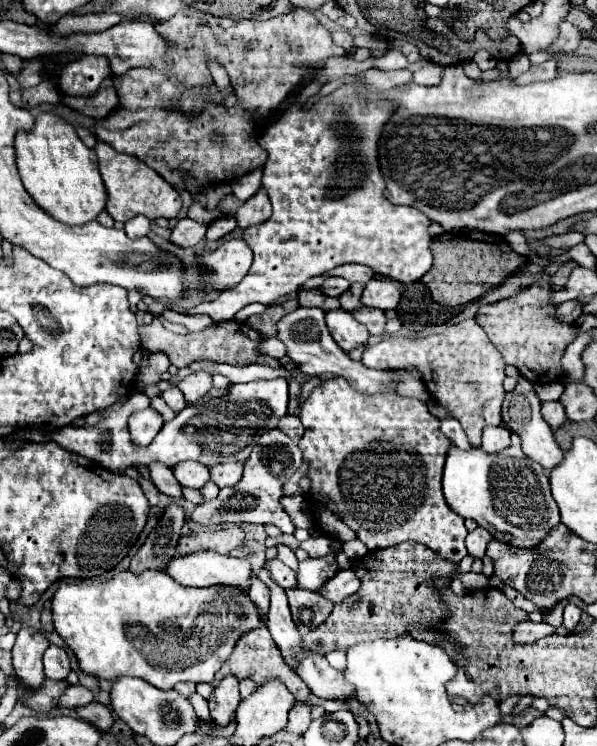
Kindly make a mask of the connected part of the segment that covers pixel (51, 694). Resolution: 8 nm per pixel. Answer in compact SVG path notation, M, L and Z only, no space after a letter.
M46 679L46 681L44 681L44 687L42 687L36 695L28 695L28 691L24 691L24 687L18 685L18 681L16 681L16 687L18 687L18 699L20 699L24 705L28 705L28 707L34 709L34 711L48 713L48 711L52 711L54 707L58 707L60 695L68 689L68 683L66 683L66 681Z

